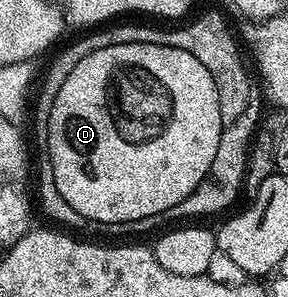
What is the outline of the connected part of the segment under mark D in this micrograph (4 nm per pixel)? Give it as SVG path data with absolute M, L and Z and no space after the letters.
M122 39L112 47L93 49L76 68L70 72L68 79L64 79L56 99L52 103L52 111L48 115L48 131L44 134L46 141L45 156L52 163L52 175L56 179L56 191L80 215L84 215L87 222L99 221L102 225L122 225L133 223L140 219L148 219L149 216L159 215L170 207L175 207L181 200L188 198L209 175L209 167L216 156L220 137L224 128L220 119L220 99L216 91L216 83L212 83L212 75L196 55L188 55L180 47L168 47L151 39Z

